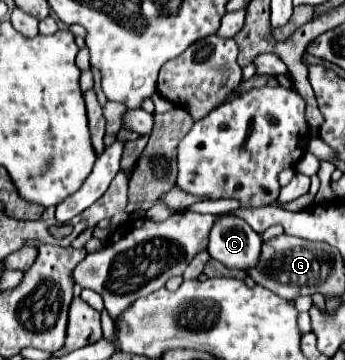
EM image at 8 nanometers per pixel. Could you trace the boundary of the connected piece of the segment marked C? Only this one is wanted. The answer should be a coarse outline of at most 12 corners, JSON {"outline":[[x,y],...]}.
{"outline":[[222,216],[208,252],[246,272],[260,260],[262,236],[244,220]]}

